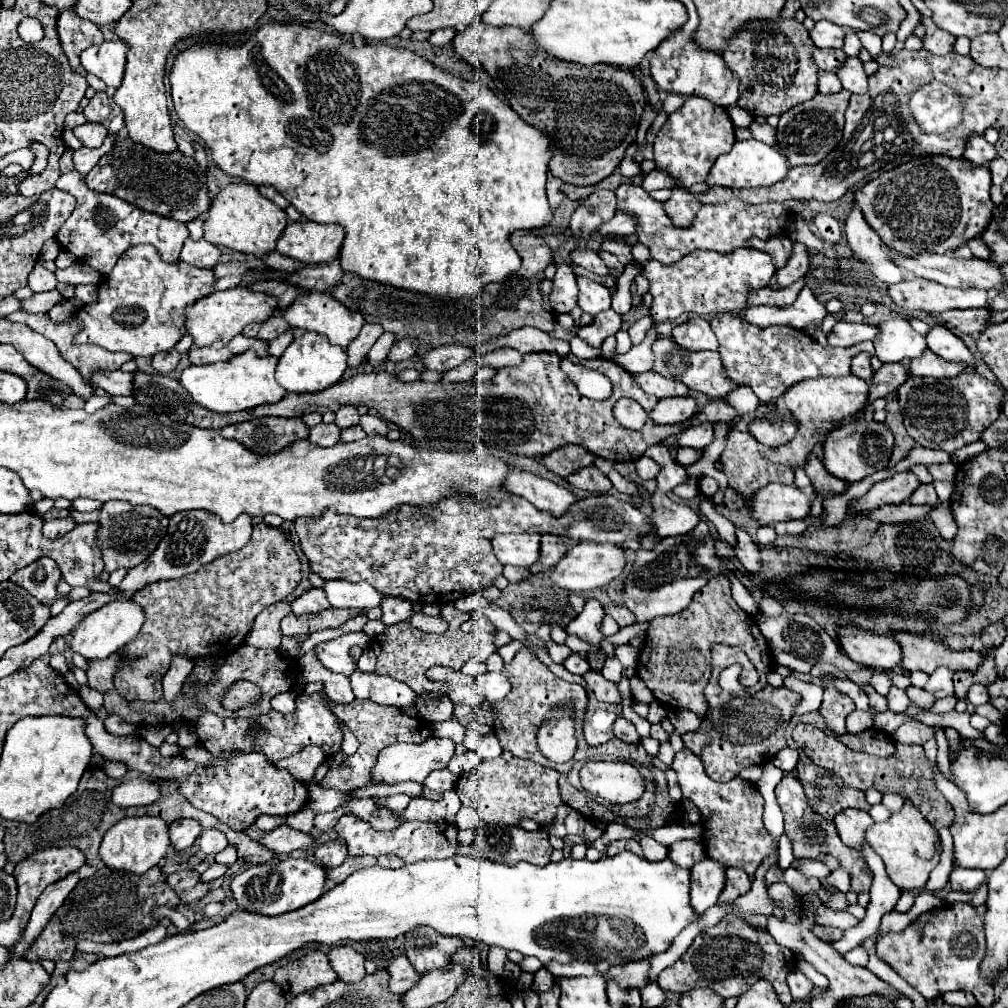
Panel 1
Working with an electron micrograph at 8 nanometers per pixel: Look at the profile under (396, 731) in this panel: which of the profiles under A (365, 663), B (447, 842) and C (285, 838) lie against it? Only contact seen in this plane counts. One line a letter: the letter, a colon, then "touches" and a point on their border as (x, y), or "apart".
A: apart
B: apart
C: apart

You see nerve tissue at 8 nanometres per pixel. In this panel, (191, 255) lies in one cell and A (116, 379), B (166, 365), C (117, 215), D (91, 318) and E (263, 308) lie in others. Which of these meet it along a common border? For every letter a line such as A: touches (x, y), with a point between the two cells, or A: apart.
A: apart
B: apart
C: touches (181, 248)
D: touches (195, 265)
E: apart

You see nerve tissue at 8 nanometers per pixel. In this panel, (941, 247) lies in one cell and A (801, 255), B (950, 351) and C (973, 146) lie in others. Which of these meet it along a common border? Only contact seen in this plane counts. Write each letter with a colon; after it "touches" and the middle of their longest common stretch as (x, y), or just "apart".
A: apart
B: apart
C: touches (971, 163)

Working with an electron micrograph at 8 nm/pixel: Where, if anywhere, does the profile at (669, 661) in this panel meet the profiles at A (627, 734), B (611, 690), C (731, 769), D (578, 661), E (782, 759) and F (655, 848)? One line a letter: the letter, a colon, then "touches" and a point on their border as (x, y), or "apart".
A: apart
B: apart
C: touches (706, 707)
D: apart
E: apart
F: apart

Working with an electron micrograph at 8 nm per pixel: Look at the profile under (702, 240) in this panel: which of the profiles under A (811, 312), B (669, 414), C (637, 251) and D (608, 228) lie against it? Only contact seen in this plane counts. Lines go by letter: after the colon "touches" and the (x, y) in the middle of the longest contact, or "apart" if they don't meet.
A: apart
B: apart
C: touches (647, 248)
D: touches (630, 215)

